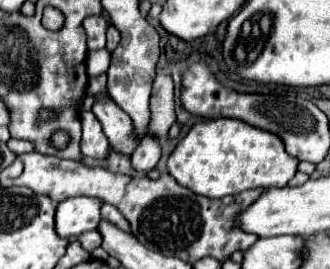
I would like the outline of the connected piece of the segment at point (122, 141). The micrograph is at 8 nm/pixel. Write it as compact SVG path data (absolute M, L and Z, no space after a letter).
M96 101L92 113L100 119L106 137L110 139L112 149L122 155L132 155L136 149L136 137L132 137L132 121L130 117L112 101Z

